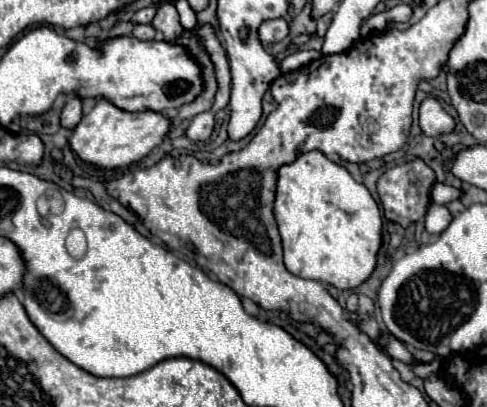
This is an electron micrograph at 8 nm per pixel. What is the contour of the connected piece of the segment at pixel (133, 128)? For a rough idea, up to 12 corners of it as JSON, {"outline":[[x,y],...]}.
{"outline":[[99,99],[69,139],[97,169],[141,161],[169,131],[155,111]]}

